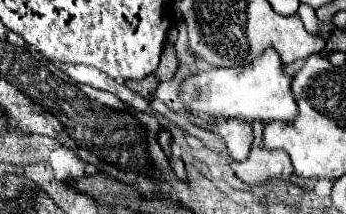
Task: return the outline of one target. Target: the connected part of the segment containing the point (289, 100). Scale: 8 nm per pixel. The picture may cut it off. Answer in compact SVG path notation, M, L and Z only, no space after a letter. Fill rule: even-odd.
M266 50L260 58L238 68L212 68L186 78L180 84L180 100L188 114L200 116L202 120L230 120L240 118L242 122L288 122L296 118L298 108L290 94L292 78L284 72L280 58L274 50Z

